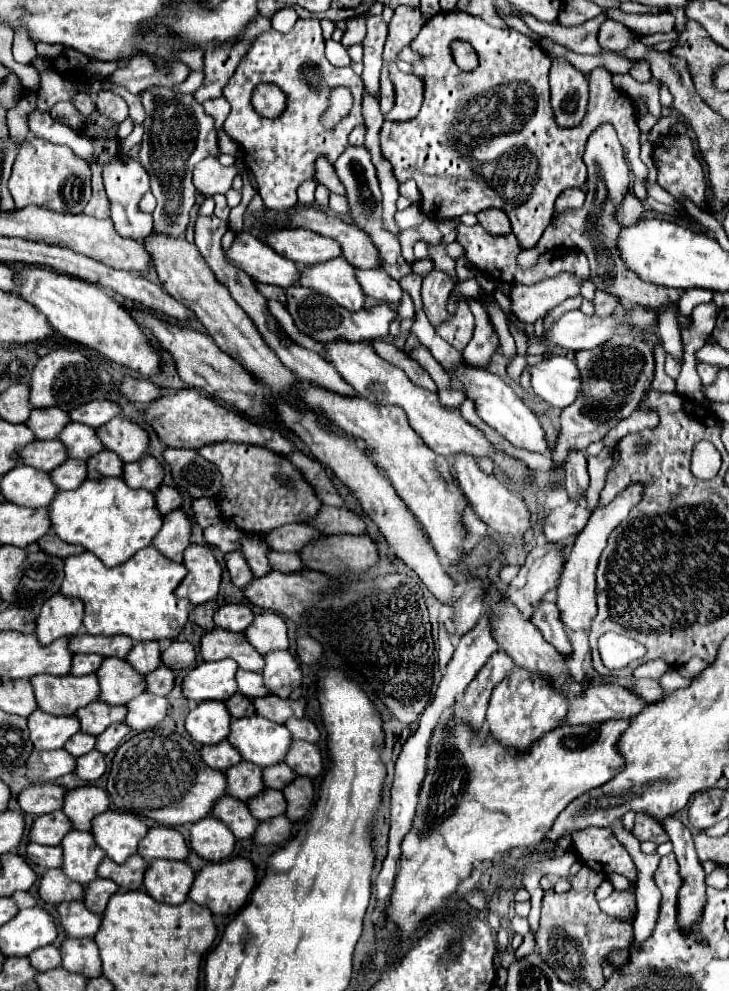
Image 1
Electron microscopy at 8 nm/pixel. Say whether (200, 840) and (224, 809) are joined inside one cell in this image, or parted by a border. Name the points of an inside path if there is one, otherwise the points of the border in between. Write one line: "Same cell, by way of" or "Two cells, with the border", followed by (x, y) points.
Two cells, with the border (212, 815), (229, 826), (234, 832), (237, 842)

